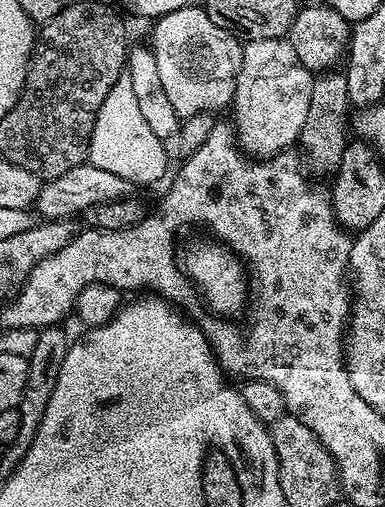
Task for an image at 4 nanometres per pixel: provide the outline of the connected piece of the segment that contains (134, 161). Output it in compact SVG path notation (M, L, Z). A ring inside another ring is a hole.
M126 75L117 79L108 98L96 115L90 143L90 164L101 167L101 171L113 171L113 175L121 175L121 179L131 182L132 186L151 185L163 177L167 169L167 153L163 150L164 138L153 135L149 123L145 123L145 115L141 115L141 107L137 107L137 99L133 92L133 79Z

